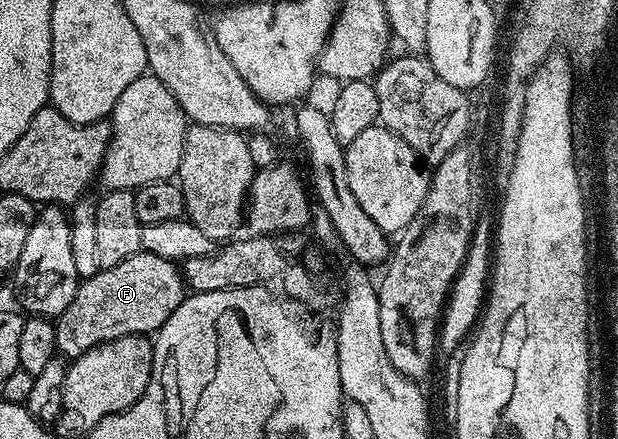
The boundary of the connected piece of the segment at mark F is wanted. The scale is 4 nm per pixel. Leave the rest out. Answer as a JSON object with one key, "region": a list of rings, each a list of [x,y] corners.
{"region":[[[140,252],[113,264],[108,270],[98,270],[92,278],[82,279],[65,312],[55,323],[56,351],[66,359],[80,358],[102,342],[117,340],[130,334],[154,335],[183,303],[185,283],[183,271],[176,263],[156,254]]]}

